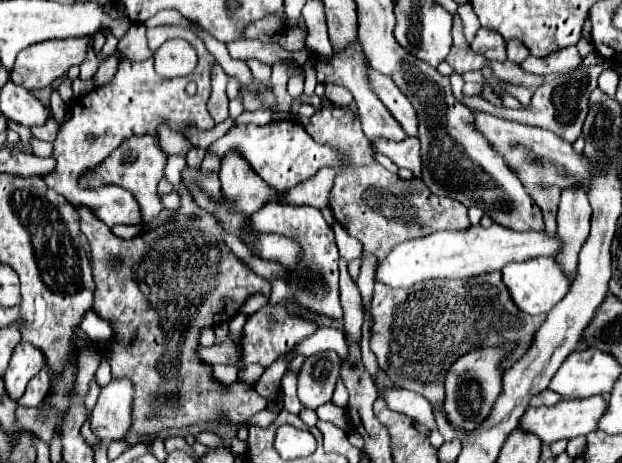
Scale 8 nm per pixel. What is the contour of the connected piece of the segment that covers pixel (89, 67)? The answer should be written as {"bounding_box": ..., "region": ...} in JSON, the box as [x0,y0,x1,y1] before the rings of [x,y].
{"bounding_box":[80,36,98,80],"region":[[[90,36],[90,46],[88,47],[88,60],[84,60],[84,64],[80,64],[80,80],[92,80],[92,76],[98,70],[98,60],[93,50],[94,36]]]}

